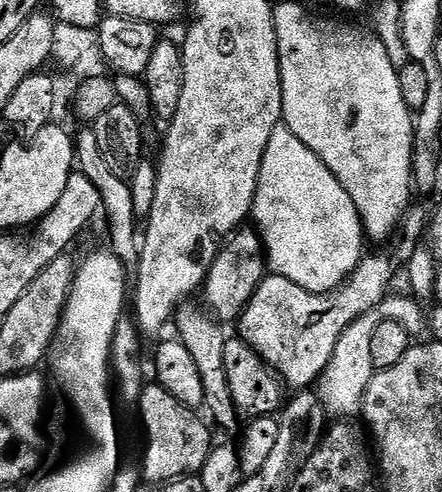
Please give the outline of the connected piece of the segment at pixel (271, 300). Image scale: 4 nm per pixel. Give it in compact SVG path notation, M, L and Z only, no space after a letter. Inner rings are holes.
M368 255L359 267L356 268L350 280L342 288L336 288L333 292L310 292L297 282L289 282L289 278L268 274L264 276L255 292L251 303L243 309L242 316L237 321L239 332L245 339L251 340L255 352L271 368L276 368L283 375L282 383L293 388L291 390L307 390L312 387L311 383L318 381L326 373L329 362L337 350L337 344L341 334L349 330L354 320L359 320L371 312L384 300L388 299L387 283L395 276L395 268L387 256Z

